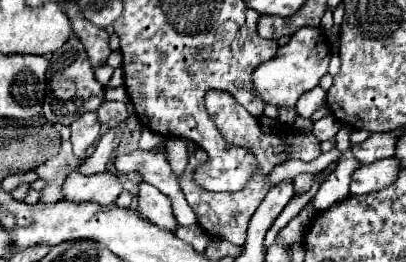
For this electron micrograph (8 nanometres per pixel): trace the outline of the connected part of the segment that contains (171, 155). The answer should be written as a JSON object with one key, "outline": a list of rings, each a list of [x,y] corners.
{"outline":[[[168,139],[166,141],[166,157],[168,157],[172,171],[180,177],[188,163],[188,145],[182,139]]]}

